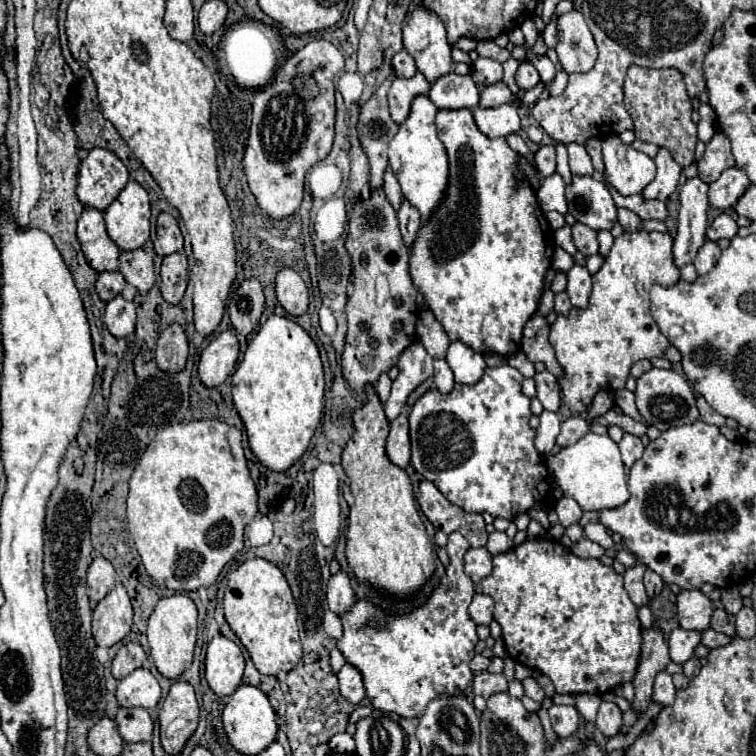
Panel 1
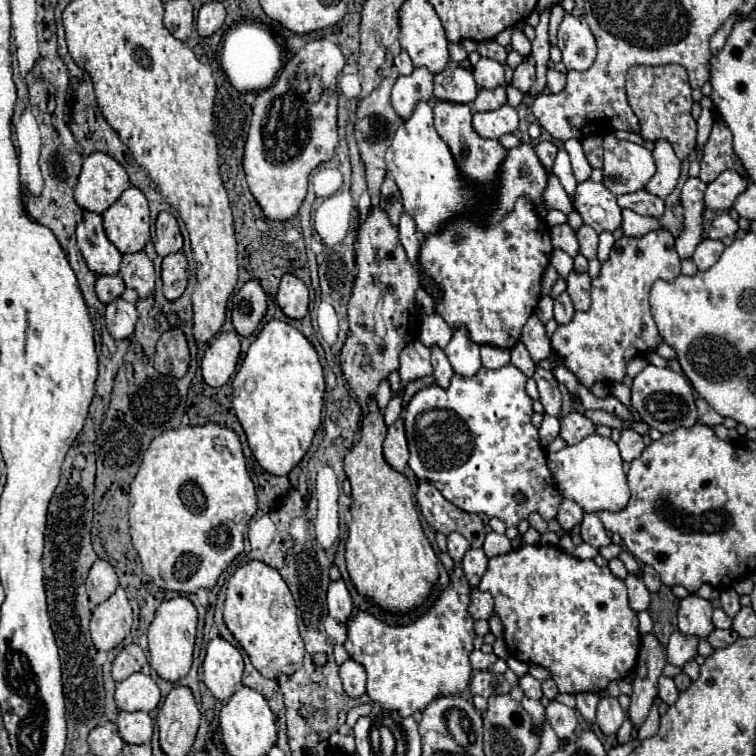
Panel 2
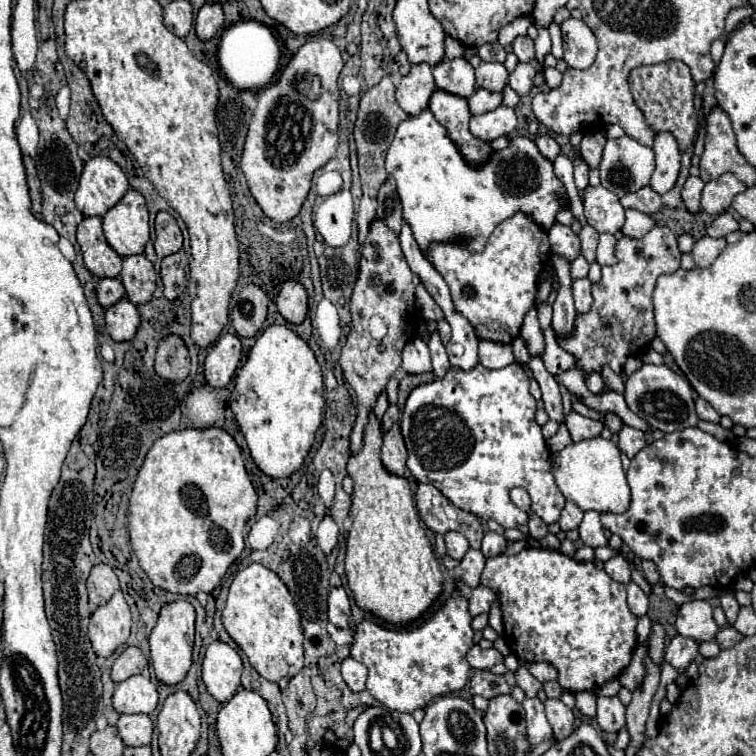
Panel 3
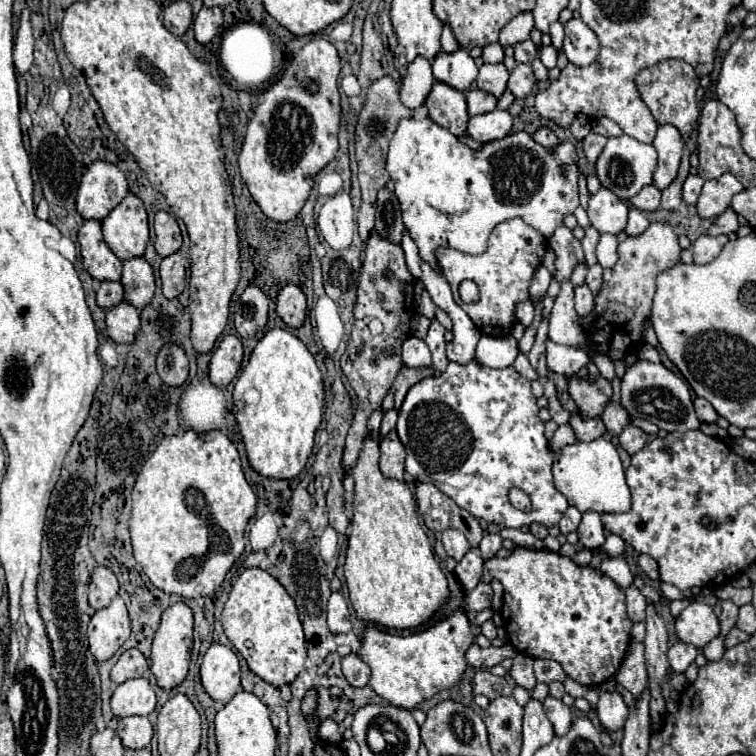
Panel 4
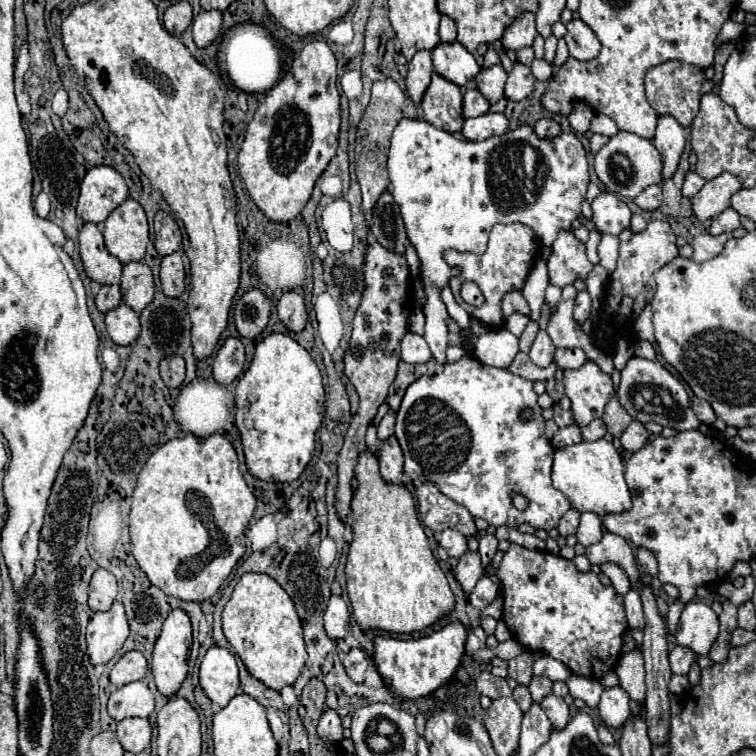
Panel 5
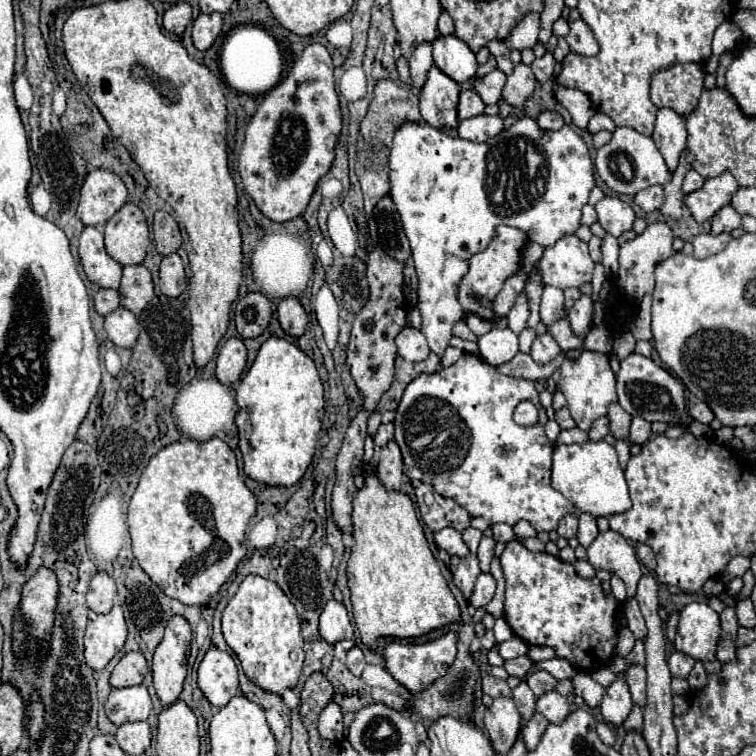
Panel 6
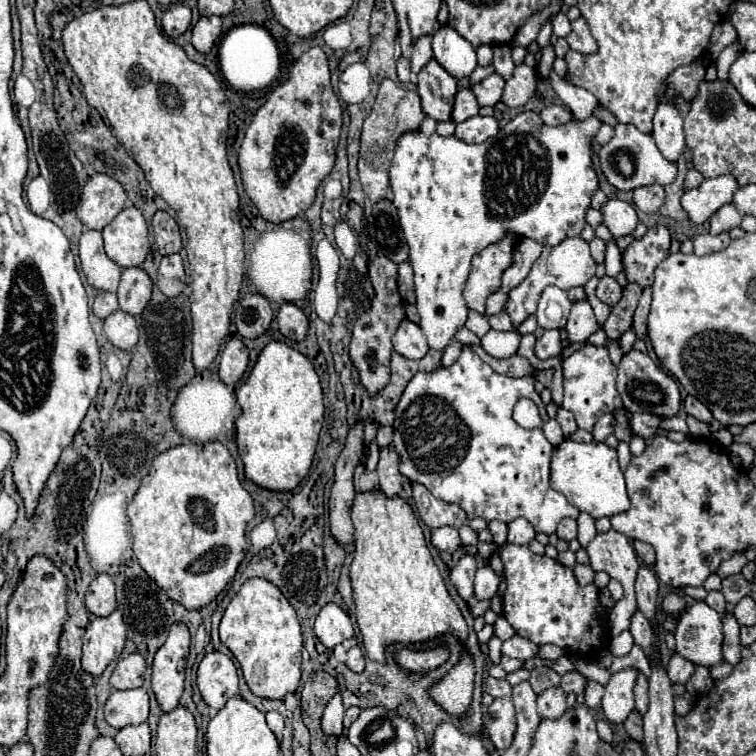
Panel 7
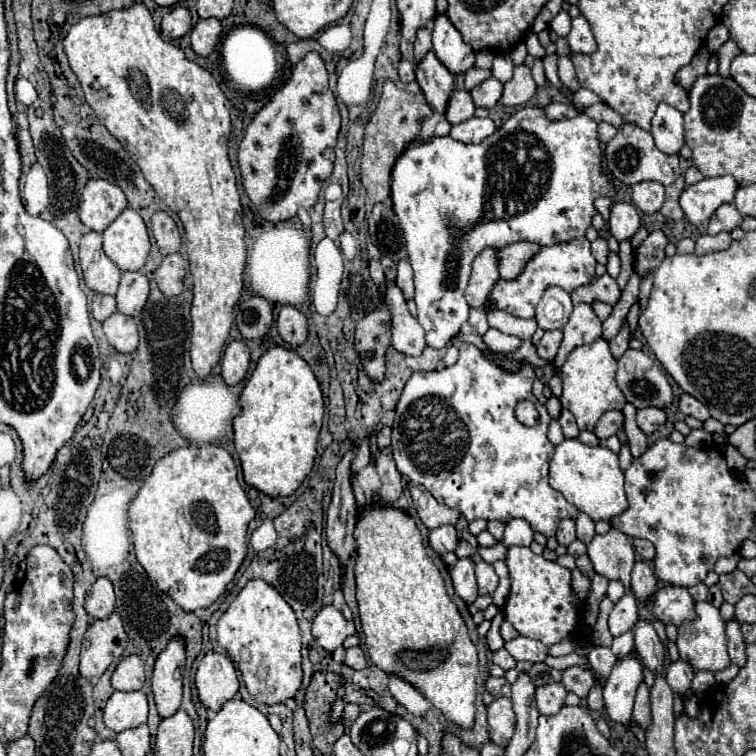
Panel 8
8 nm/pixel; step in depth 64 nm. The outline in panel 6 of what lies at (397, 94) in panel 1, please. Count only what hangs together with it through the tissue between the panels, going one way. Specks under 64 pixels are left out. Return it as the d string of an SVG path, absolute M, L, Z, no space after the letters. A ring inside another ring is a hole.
M422 42L416 46L416 50L412 52L410 58L410 76L412 76L412 86L414 88L422 88L422 84L426 82L426 74L430 70L430 66L434 64L432 60L432 44L430 42Z

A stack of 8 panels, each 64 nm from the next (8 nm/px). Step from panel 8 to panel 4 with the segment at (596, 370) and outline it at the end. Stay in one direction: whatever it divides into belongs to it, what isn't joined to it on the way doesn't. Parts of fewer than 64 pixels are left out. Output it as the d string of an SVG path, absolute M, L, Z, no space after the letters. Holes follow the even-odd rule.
M568 376L568 392L578 406L578 416L582 418L600 416L608 400L612 398L612 386L602 376L598 376L596 380L590 380L588 376L584 378Z

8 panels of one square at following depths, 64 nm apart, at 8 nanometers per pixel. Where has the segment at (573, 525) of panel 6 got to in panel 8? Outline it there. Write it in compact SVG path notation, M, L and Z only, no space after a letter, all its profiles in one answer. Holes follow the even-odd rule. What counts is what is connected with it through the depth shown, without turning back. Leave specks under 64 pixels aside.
M566 518L566 520L562 520L562 522L560 522L560 526L558 526L558 530L556 530L556 540L558 540L558 544L562 544L562 546L568 546L570 542L574 542L574 540L576 540L574 520Z

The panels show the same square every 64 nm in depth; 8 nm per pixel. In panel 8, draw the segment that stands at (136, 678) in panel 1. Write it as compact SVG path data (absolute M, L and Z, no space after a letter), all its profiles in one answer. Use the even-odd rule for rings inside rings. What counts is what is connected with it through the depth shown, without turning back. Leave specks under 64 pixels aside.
M114 688L104 708L104 724L116 734L128 728L136 728L148 721L148 700L144 692L122 692Z

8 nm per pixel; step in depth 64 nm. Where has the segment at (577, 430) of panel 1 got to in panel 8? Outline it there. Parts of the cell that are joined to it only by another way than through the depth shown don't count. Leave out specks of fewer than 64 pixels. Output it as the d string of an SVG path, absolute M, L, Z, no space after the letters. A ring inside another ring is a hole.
M608 410L608 412L602 414L602 418L598 420L594 434L596 434L600 440L606 440L606 438L614 436L622 426L624 426L624 414L622 414L622 410Z

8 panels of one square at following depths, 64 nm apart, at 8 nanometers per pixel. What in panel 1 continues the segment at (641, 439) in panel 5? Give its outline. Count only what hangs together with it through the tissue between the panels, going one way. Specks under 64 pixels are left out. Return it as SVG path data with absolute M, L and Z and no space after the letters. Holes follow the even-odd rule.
M624 434L622 440L618 442L618 446L620 446L620 452L622 452L622 462L624 462L628 468L630 468L630 466L642 456L642 452L644 452L644 446L642 446L640 438L634 436L634 434Z

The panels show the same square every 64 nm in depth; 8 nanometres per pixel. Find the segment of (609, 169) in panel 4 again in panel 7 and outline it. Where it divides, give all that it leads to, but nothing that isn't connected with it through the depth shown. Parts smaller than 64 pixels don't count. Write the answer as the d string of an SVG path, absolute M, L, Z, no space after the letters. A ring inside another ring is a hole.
M632 124L616 126L614 138L600 148L600 164L608 182L618 190L634 190L638 186L648 186L648 184L666 186L666 184L672 184L676 178L676 162L666 160L656 148L654 138L650 134L640 132Z

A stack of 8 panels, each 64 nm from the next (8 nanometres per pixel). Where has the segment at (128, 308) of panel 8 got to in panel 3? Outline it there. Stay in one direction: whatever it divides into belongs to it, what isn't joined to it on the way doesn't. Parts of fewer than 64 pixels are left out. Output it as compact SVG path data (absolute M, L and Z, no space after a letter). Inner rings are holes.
M144 254L124 258L120 280L126 288L128 300L134 302L136 306L152 300L156 288L156 272L152 262Z

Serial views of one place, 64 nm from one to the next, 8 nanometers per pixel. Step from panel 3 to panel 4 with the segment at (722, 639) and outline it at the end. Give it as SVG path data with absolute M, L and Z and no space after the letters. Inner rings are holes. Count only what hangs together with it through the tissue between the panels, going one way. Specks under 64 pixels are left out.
M732 628L728 638L726 638L726 648L732 648L732 646L736 646L740 642L746 642L746 640L750 640L750 634L746 634L746 632L738 630L738 628Z

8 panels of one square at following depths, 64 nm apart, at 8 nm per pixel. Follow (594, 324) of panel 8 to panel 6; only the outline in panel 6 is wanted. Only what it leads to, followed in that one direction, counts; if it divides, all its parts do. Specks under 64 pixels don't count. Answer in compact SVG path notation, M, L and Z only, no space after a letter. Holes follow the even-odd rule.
M582 296L568 312L568 320L570 320L570 328L574 330L574 334L578 334L580 338L584 338L590 328L592 328L592 300L590 296Z

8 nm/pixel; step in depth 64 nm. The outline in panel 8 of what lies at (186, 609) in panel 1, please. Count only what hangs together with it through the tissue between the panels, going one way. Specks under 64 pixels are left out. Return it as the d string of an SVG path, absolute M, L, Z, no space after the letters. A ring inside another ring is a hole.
M176 636L166 650L156 658L152 672L152 694L160 718L172 716L182 702L182 670L184 670L184 640Z

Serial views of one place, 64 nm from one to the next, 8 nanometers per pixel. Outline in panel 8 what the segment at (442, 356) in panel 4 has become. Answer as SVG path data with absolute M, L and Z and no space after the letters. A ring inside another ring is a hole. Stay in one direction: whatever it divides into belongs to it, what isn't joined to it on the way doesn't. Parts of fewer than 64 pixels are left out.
M526 106L480 144L464 144L450 136L436 136L426 144L408 146L402 152L392 170L392 202L414 270L416 318L426 330L428 346L444 348L468 320L470 306L464 298L464 290L470 280L472 260L482 250L502 248L522 240L552 246L586 234L596 214L594 200L600 196L612 198L616 194L612 178L602 168L597 130L598 124L586 114L550 120L544 108ZM496 196L502 196L502 212L496 212L496 206L492 206Z

